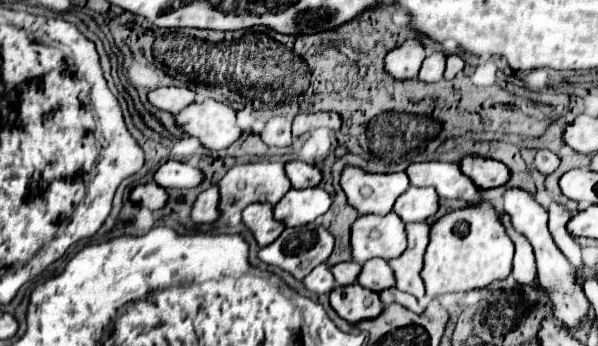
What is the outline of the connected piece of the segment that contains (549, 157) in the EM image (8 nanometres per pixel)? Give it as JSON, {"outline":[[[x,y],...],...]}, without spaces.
{"outline":[[[538,150],[538,154],[536,154],[536,168],[542,174],[554,172],[558,168],[558,164],[560,164],[560,158],[554,152],[550,152],[550,150]]]}

